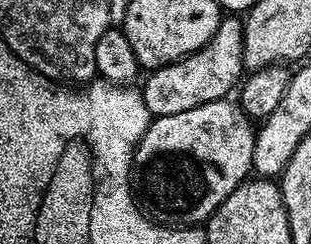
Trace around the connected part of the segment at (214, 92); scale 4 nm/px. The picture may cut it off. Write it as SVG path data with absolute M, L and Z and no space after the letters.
M227 16L219 23L217 33L198 51L191 54L182 62L174 62L168 66L162 66L160 70L150 71L146 75L145 81L141 86L141 93L145 100L145 108L155 118L161 116L173 116L177 112L189 112L189 108L197 108L201 104L209 104L210 102L218 102L226 99L227 94L236 89L240 85L241 79L244 77L243 69L243 22L238 17Z

